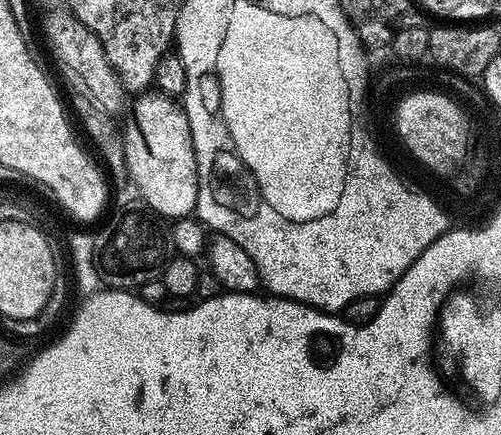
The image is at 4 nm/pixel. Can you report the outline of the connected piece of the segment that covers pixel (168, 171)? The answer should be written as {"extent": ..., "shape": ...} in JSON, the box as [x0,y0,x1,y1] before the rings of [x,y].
{"extent":[127,92,199,218],"shape":[[[145,92],[138,98],[141,99],[131,106],[133,135],[127,138],[131,147],[127,158],[132,183],[138,188],[140,201],[162,218],[188,218],[197,209],[199,184],[191,128],[182,103],[160,92]]]}

